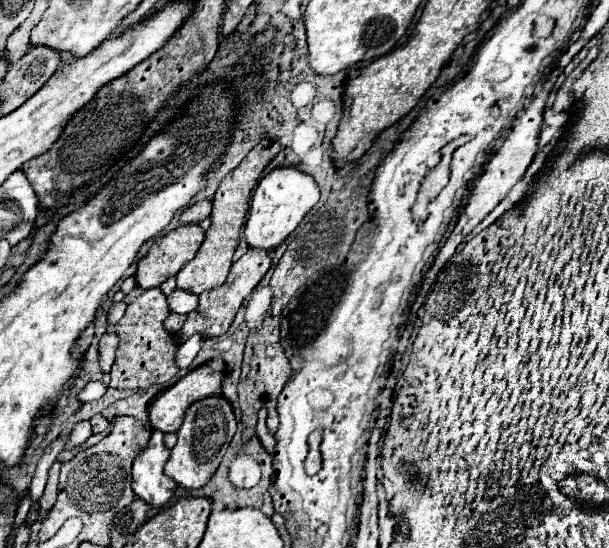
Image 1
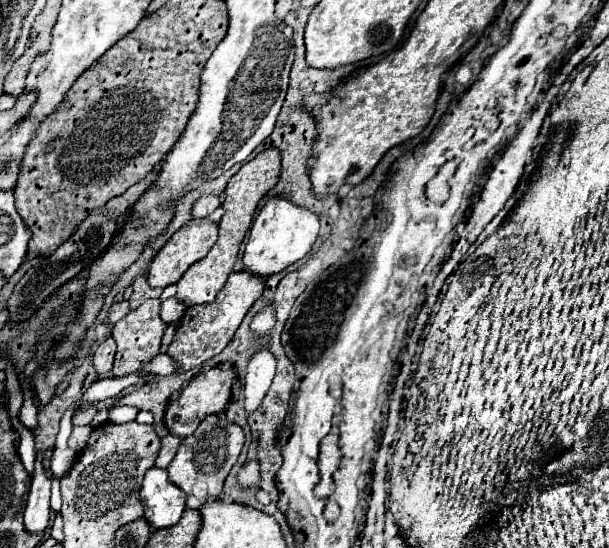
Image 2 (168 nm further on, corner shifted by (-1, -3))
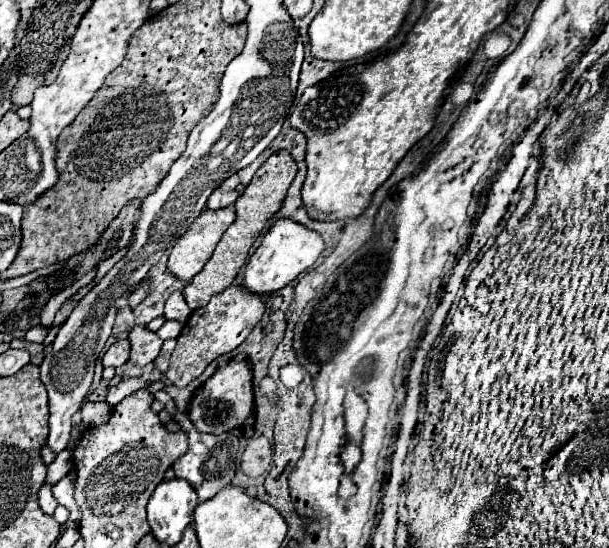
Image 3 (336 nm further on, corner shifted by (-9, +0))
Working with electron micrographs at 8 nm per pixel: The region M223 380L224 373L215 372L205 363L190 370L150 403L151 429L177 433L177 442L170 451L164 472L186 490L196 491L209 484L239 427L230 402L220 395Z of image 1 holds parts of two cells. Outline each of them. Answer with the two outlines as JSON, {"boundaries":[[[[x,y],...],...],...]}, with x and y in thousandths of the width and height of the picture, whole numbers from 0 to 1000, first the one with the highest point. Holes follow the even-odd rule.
{"boundaries":[[[[342,662],[319,675],[312,675],[302,688],[273,712],[266,714],[245,741],[245,777],[248,783],[263,785],[266,790],[291,790],[300,772],[304,752],[319,734],[361,719],[368,693],[368,681],[351,677]]],[[[365,721],[319,734],[304,752],[300,772],[291,788],[291,807],[279,823],[269,861],[291,887],[299,887],[305,894],[322,896],[340,887],[355,856],[361,852],[391,779],[386,752],[378,734]]]]}

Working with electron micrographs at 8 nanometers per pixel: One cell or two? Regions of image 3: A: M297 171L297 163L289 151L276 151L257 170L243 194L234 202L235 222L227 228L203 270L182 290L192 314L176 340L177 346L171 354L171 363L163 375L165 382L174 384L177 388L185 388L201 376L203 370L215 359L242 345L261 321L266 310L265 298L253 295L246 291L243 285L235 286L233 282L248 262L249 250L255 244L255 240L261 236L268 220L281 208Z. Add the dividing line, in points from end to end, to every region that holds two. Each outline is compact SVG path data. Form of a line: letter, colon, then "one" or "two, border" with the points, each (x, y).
A: two, border (232, 284), (217, 293), (207, 303), (192, 311)

